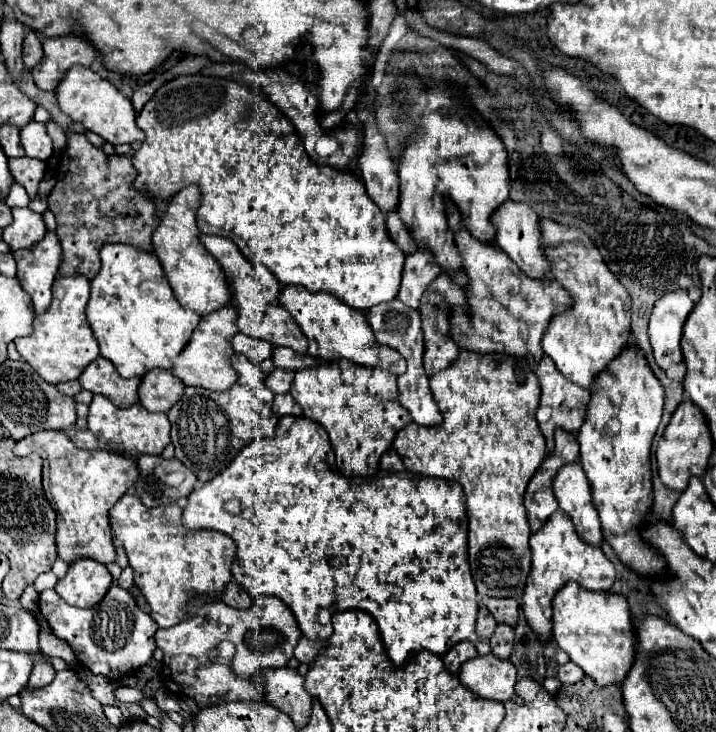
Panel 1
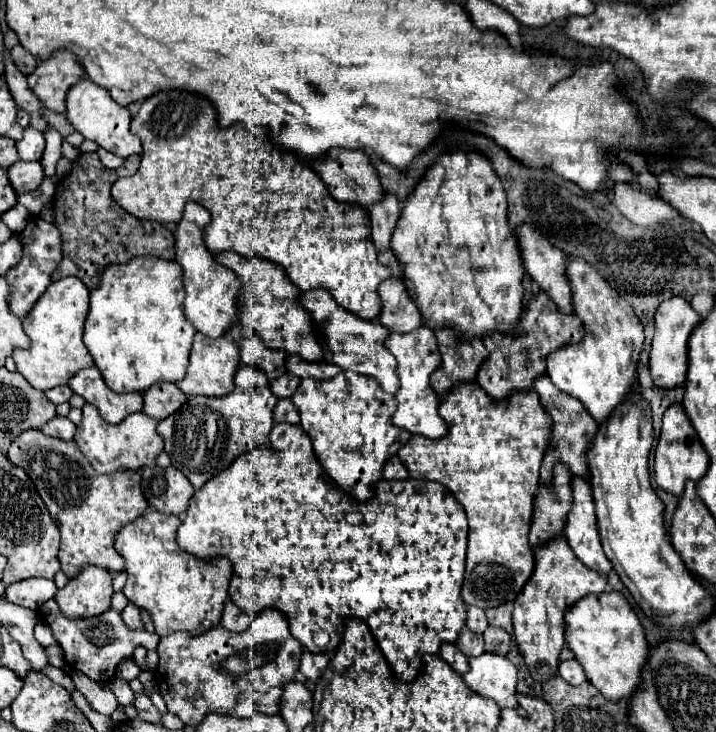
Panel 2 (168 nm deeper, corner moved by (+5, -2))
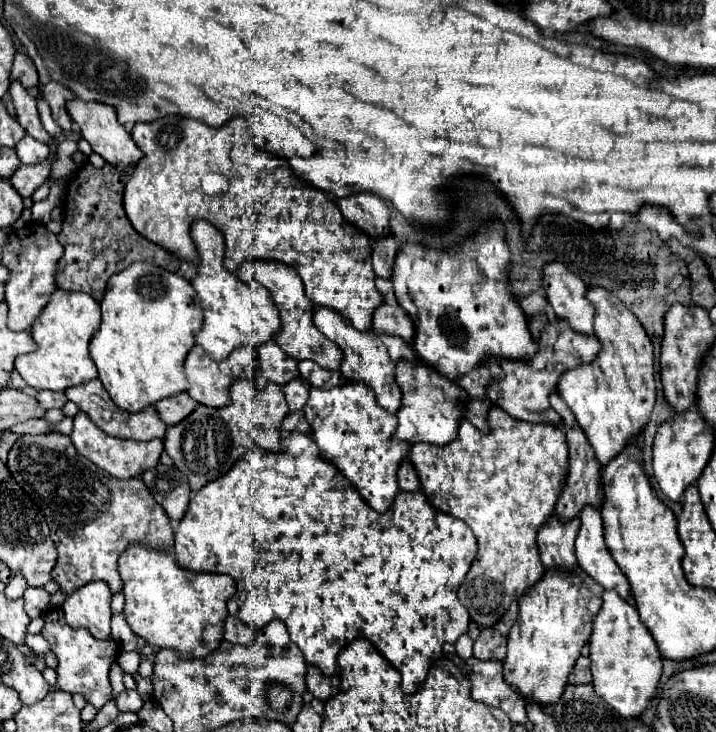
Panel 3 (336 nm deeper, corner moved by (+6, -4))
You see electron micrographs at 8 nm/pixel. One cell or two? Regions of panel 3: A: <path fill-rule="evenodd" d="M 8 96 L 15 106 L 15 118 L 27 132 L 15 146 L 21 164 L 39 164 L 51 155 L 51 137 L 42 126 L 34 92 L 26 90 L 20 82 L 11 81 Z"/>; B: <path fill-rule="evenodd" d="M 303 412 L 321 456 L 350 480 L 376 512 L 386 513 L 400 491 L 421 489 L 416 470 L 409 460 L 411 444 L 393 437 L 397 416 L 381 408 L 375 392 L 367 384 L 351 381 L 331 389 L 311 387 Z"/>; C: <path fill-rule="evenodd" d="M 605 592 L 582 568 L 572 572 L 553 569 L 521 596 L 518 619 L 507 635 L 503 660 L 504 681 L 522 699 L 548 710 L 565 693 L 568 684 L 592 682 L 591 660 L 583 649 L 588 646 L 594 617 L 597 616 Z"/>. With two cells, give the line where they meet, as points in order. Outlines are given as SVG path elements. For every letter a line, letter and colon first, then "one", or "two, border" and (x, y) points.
A: two, border (27, 134), (38, 139), (48, 145)
B: two, border (408, 457), (399, 464), (396, 472), (397, 484), (401, 490)
C: two, border (582, 653), (575, 660), (569, 673), (567, 679), (569, 683)

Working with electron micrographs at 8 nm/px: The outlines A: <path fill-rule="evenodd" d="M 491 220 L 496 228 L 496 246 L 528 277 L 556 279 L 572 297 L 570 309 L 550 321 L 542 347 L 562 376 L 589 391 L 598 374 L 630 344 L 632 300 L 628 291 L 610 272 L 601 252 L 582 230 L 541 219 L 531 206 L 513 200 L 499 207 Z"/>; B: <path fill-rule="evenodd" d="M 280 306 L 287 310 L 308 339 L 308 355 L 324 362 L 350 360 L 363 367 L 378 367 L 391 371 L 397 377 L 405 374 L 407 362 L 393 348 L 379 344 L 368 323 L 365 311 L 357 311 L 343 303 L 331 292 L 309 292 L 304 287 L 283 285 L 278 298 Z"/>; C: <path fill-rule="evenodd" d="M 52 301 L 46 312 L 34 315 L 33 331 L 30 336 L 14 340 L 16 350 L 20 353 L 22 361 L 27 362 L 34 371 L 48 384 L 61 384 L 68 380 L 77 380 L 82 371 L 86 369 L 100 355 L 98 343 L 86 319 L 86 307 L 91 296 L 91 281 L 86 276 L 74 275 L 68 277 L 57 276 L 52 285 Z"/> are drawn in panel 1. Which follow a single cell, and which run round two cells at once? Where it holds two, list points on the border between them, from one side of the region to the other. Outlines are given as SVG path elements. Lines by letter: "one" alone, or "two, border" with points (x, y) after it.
A: two, border (541, 219), (539, 221), (541, 247), (553, 278)
B: one
C: one

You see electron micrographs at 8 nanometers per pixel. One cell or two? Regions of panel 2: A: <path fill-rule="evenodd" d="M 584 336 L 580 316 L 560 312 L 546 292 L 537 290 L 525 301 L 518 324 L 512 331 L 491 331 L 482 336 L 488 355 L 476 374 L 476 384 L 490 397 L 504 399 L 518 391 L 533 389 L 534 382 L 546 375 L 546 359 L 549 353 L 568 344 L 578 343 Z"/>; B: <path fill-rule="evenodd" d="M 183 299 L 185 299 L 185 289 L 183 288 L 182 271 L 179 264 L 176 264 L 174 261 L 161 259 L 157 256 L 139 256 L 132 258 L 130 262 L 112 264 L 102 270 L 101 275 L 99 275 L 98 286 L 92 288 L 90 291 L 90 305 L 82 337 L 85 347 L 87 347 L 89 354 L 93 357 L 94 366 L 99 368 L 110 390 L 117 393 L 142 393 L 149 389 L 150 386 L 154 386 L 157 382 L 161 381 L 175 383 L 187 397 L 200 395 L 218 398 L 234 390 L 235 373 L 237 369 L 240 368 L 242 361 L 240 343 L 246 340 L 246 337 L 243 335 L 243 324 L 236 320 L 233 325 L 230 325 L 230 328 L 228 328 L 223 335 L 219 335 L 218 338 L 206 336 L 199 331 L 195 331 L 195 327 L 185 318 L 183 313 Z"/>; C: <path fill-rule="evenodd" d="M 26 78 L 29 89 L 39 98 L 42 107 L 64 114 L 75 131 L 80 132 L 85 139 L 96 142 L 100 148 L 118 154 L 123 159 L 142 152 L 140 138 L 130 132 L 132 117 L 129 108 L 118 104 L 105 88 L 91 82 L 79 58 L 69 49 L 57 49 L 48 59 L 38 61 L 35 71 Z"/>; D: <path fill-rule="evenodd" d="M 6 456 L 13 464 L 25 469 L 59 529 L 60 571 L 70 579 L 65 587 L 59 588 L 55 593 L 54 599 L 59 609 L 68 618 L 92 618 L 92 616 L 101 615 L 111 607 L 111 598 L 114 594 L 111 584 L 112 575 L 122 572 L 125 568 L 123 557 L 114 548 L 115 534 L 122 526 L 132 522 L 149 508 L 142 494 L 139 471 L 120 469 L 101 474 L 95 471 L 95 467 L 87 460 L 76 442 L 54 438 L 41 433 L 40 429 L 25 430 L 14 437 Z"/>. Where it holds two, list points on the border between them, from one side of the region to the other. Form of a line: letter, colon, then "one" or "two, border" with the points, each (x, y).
A: one
B: two, border (196, 331), (187, 358), (185, 373), (180, 379), (173, 382)
C: two, border (85, 77), (81, 77), (66, 92), (64, 113)
D: two, border (113, 573), (101, 565), (87, 564), (69, 578)

